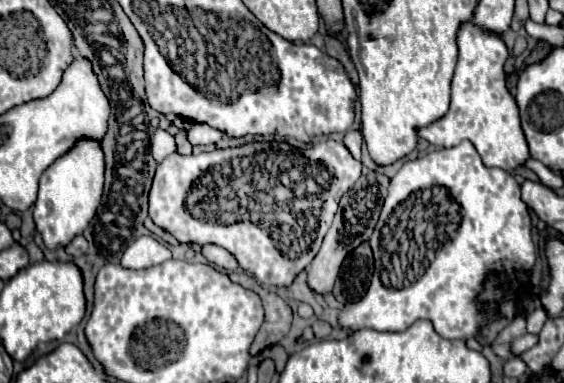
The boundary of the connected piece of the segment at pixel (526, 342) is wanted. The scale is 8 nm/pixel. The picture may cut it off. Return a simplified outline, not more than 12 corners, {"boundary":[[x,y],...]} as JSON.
{"boundary":[[533,333],[513,341],[513,355],[537,345],[539,335]]}

